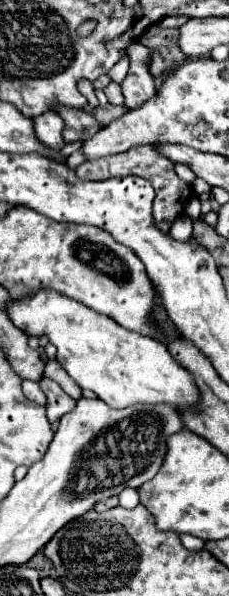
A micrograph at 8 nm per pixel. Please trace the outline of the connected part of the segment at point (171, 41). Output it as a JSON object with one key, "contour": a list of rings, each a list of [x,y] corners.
{"contour":[[[159,26],[147,28],[147,32],[139,38],[141,44],[153,48],[153,62],[151,62],[153,76],[163,76],[171,68],[177,68],[179,64],[189,60],[187,56],[183,56],[183,52],[179,52],[175,40],[177,40],[175,30],[165,30]]]}

